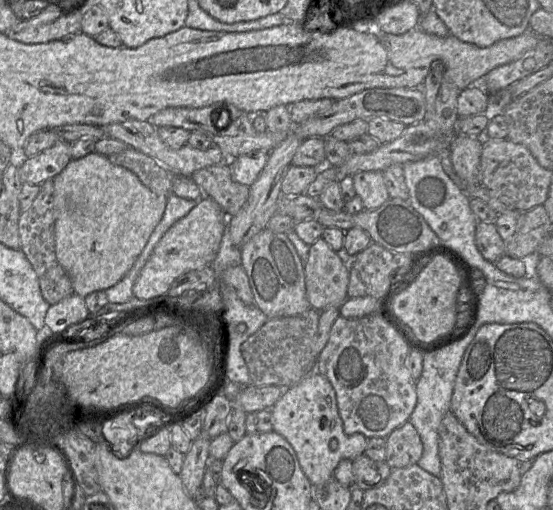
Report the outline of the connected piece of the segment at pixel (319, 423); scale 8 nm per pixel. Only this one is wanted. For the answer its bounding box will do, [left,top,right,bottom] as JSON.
[270,372,367,485]

